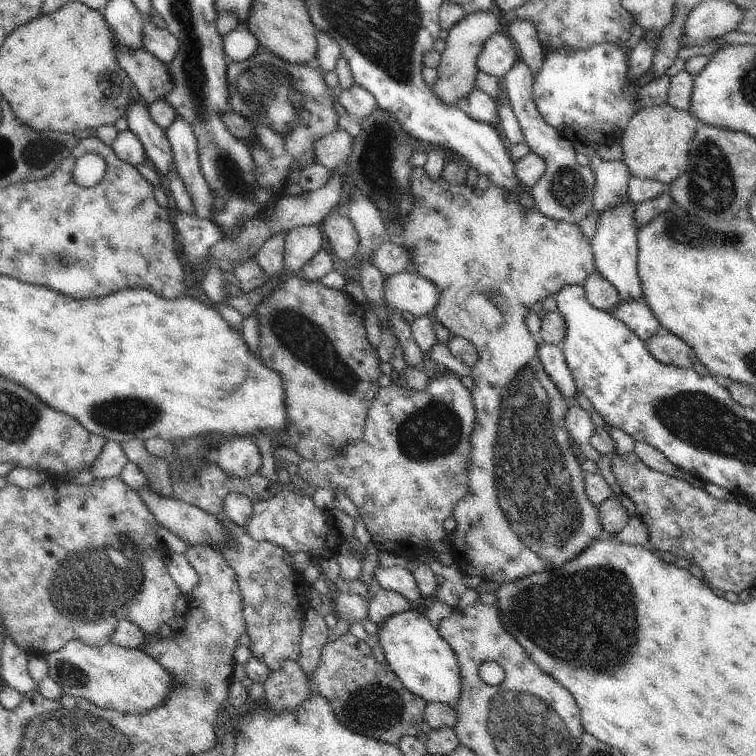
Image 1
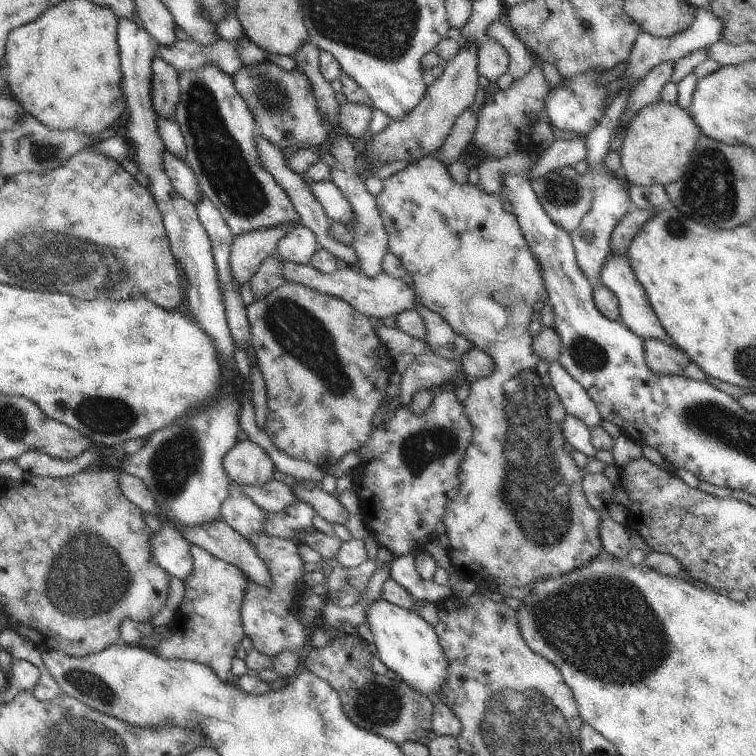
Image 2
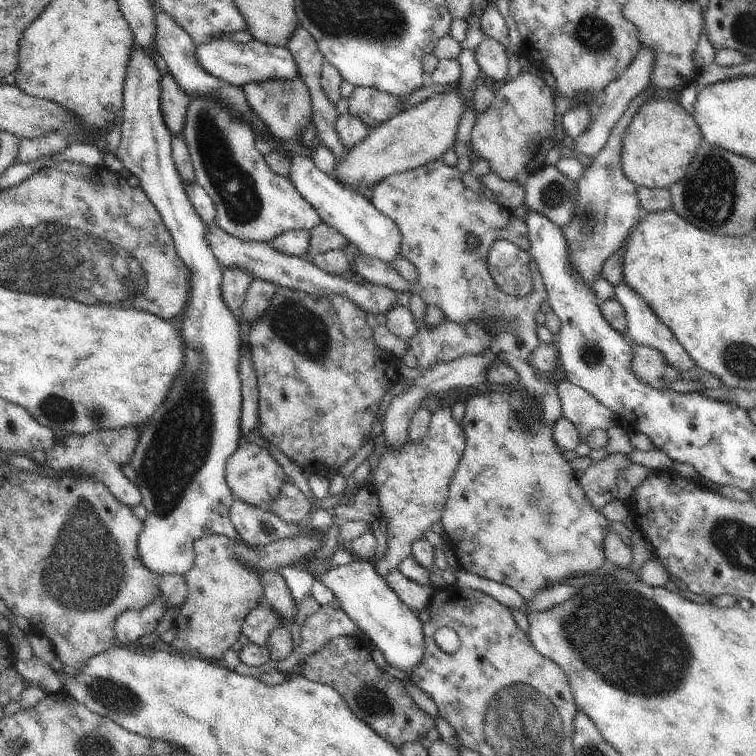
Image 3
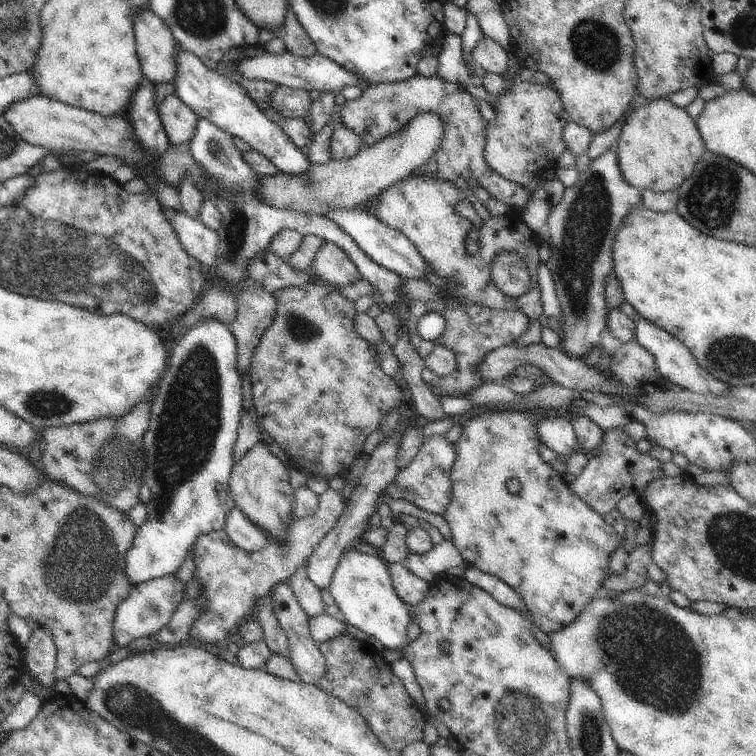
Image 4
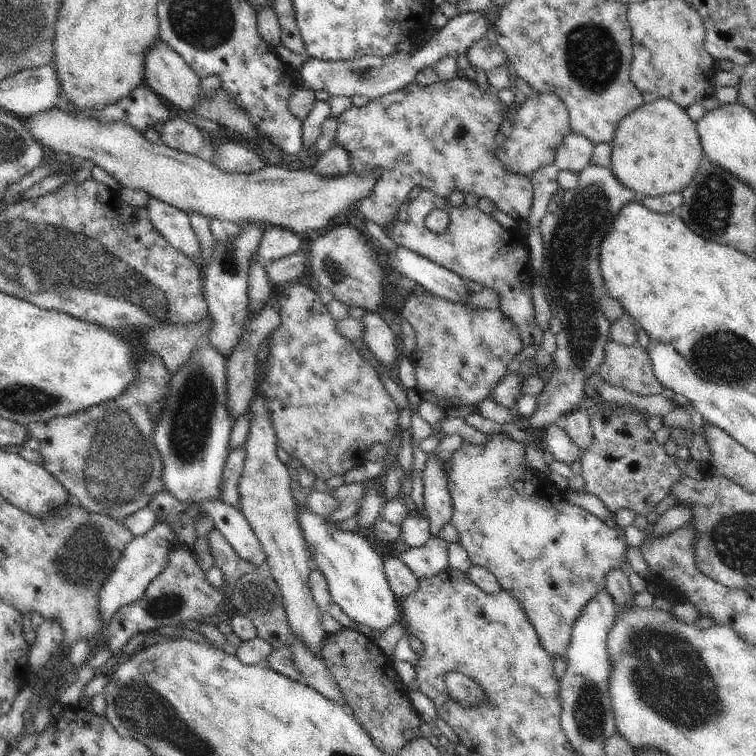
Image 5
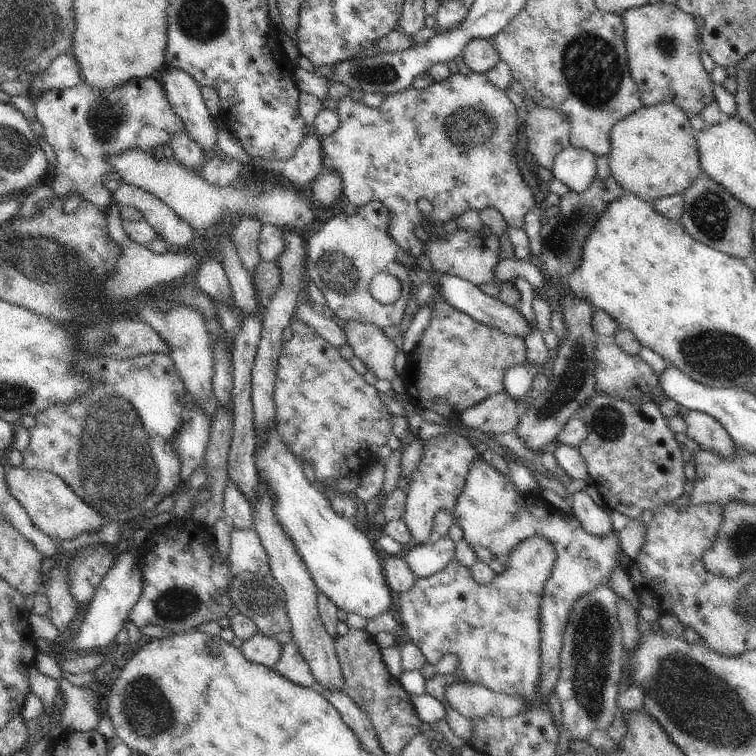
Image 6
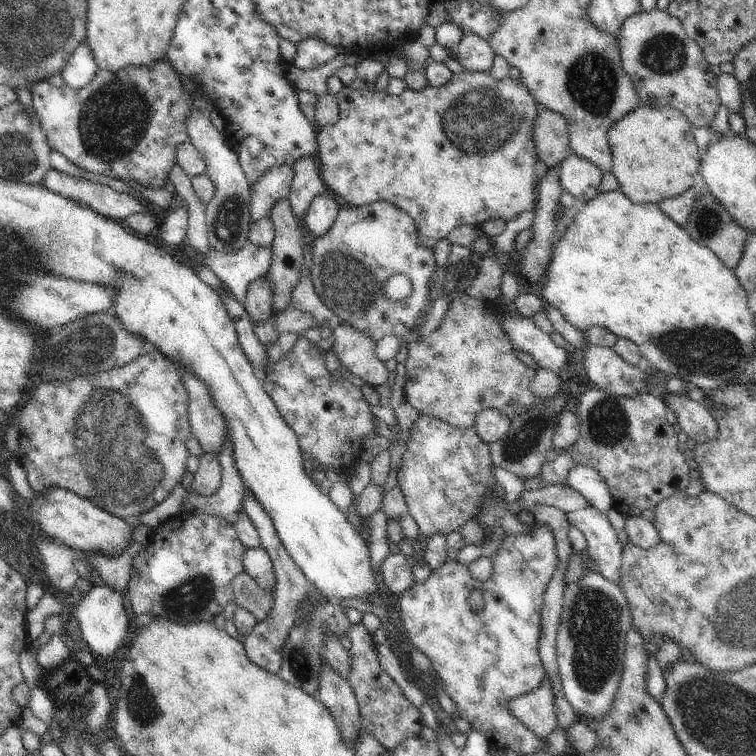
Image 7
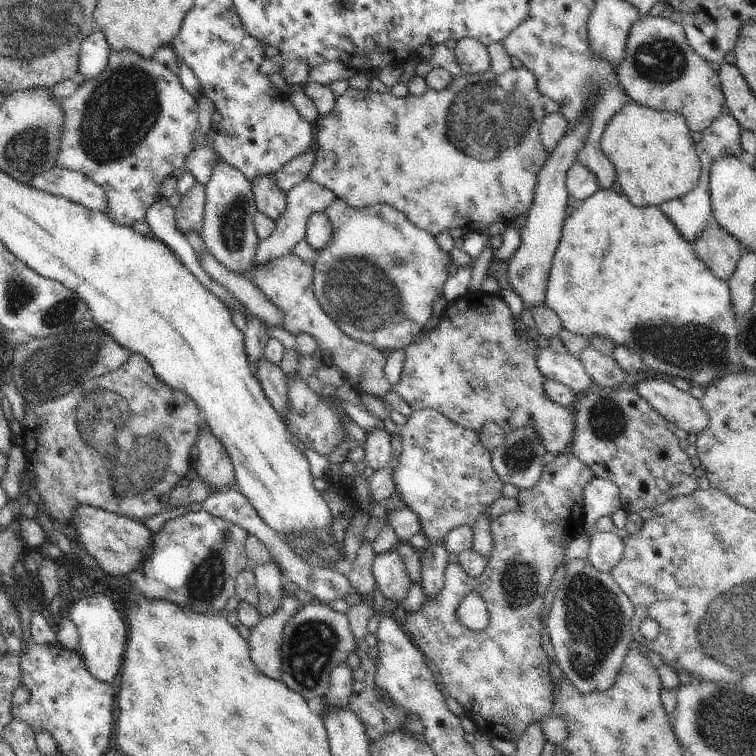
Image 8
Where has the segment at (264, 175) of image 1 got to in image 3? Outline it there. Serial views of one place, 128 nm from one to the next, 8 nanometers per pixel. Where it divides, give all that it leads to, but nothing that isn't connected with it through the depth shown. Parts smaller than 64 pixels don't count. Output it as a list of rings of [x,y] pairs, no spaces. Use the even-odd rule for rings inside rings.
[[[302,79],[253,82],[244,85],[242,90],[252,110],[263,120],[269,131],[282,141],[300,138],[306,124],[312,121],[311,94],[308,85]]]

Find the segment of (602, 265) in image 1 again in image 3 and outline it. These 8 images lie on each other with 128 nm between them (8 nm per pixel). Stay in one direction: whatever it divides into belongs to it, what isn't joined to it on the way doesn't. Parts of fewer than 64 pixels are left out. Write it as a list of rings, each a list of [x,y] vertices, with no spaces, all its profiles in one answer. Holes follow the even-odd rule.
[[[622,280],[618,286],[614,286],[614,294],[616,294],[616,301],[620,302],[624,307],[624,312],[626,313],[626,332],[628,334],[628,339],[636,345],[644,345],[650,348],[656,348],[659,350],[665,358],[665,362],[680,370],[686,372],[686,370],[692,370],[697,364],[690,358],[690,355],[678,340],[670,328],[666,326],[659,318],[656,316],[655,312],[642,300],[642,296],[638,296],[628,284],[626,280]]]

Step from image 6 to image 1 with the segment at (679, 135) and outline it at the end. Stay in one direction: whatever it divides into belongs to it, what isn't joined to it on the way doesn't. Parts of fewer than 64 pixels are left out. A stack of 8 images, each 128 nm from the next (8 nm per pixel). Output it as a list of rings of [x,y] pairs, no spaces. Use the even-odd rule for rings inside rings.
[[[667,102],[658,106],[642,108],[636,111],[625,125],[623,136],[620,140],[620,145],[623,148],[622,162],[627,166],[632,177],[658,181],[669,186],[678,180],[686,170],[691,142],[696,136],[699,125],[698,119],[695,120],[688,112],[674,108]]]

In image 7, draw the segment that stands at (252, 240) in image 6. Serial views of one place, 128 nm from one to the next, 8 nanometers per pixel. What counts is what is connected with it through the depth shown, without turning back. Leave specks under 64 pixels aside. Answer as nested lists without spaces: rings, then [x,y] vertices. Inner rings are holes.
[[[280,165],[269,168],[252,185],[251,224],[262,217],[269,216],[269,210],[277,200],[287,198],[294,175],[294,165]]]

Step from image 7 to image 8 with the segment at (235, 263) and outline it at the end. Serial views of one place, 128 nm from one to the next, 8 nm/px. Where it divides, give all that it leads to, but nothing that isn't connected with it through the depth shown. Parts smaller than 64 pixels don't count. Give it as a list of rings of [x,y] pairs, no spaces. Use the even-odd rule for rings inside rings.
[[[307,178],[300,184],[297,184],[294,188],[292,188],[292,190],[289,190],[287,192],[286,210],[275,222],[274,232],[266,240],[263,240],[259,244],[257,255],[255,256],[255,264],[249,271],[249,275],[251,275],[256,267],[269,263],[269,260],[274,260],[292,253],[294,246],[305,239],[307,220],[314,213],[325,212],[326,208],[330,206],[330,203],[334,202],[336,199],[337,196],[332,192],[332,190],[310,182]]]

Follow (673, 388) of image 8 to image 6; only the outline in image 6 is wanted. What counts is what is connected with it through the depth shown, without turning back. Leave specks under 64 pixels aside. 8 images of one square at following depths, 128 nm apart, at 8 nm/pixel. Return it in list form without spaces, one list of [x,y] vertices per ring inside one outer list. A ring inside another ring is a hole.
[[[687,410],[682,417],[686,423],[686,434],[699,444],[700,449],[731,457],[735,453],[734,442],[728,431],[709,414]]]

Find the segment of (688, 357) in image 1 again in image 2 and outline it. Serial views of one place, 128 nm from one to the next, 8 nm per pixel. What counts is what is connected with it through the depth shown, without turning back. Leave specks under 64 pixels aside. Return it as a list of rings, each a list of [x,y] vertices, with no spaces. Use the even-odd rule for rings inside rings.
[[[646,339],[645,343],[645,363],[650,370],[664,372],[665,374],[681,375],[684,368],[691,360],[658,339]]]

